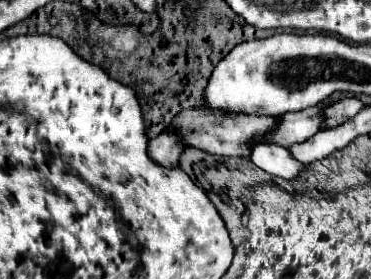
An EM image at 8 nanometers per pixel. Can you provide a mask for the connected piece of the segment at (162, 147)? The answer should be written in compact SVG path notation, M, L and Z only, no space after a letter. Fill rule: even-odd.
M163 131L161 135L157 135L155 139L149 141L149 147L147 147L149 157L153 157L157 165L167 169L175 169L179 165L181 151L183 151L183 145L171 131Z

